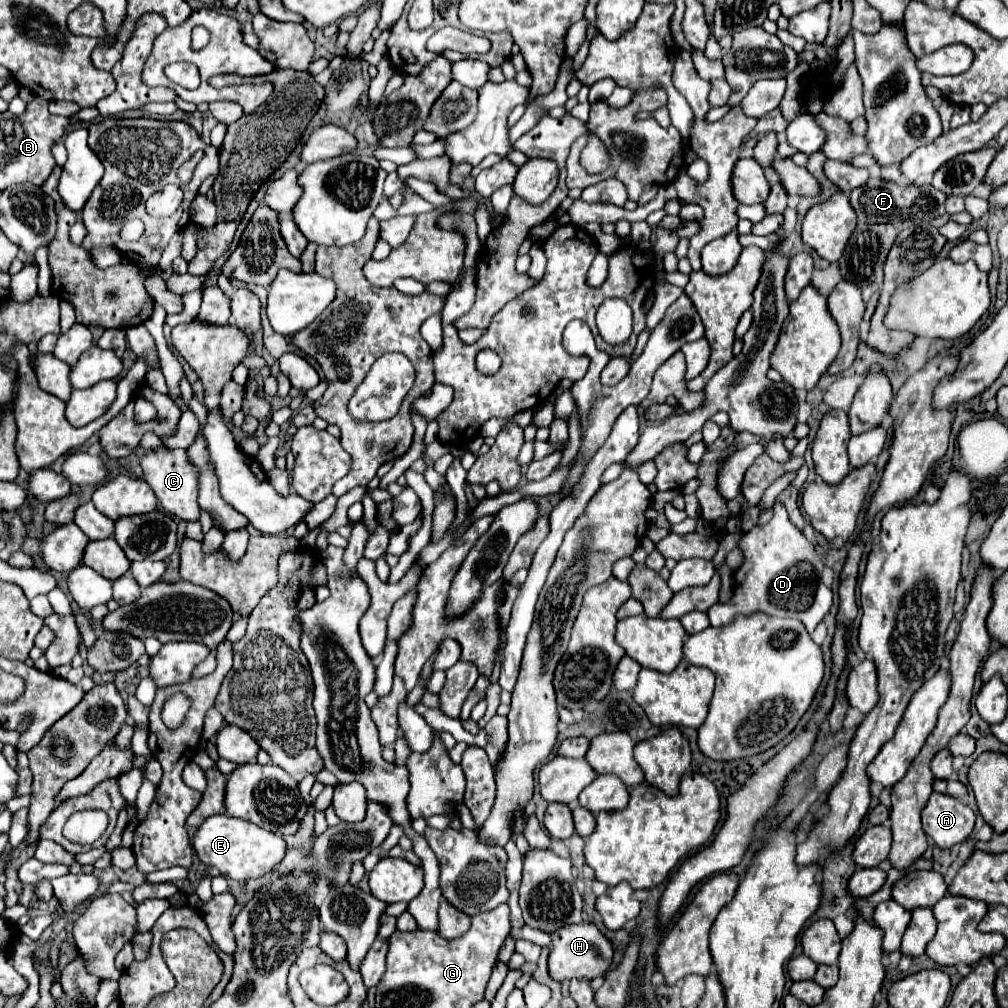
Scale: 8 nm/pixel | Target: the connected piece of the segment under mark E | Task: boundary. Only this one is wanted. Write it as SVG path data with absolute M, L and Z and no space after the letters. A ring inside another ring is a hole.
M219 813L215 817L205 819L195 835L193 835L193 849L197 859L211 869L217 869L223 877L235 879L235 881L247 881L257 879L269 873L287 853L287 845L281 835L267 833L265 829L247 823L245 819L235 819L231 815Z

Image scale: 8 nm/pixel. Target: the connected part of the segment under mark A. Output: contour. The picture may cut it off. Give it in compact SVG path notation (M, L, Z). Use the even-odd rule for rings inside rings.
M931 793L923 813L923 831L939 847L949 849L965 841L975 827L975 813L961 799L943 793Z

